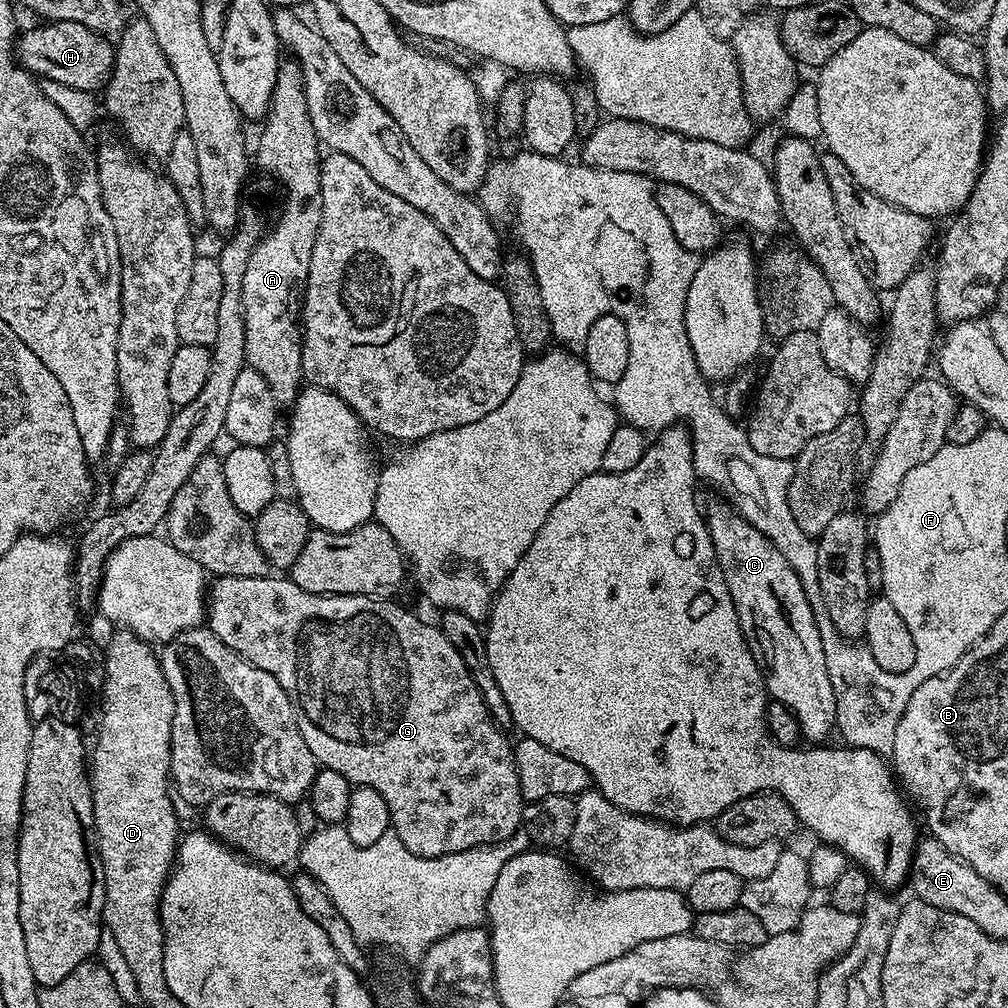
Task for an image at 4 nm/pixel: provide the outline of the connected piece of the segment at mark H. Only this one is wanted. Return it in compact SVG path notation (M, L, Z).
M53 20L41 23L41 25L41 28L32 28L29 32L21 31L19 33L14 51L20 67L31 72L37 78L62 82L62 86L70 86L74 90L86 90L93 94L99 93L108 83L114 67L114 48L109 37L82 26L82 22Z

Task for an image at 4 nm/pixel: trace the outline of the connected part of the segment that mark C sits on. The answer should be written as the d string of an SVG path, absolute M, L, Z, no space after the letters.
M727 502L706 508L708 533L714 542L716 561L726 578L726 590L734 602L740 629L756 665L764 673L764 687L775 703L786 706L798 718L801 737L824 742L836 728L838 693L830 682L830 657L824 649L821 625L814 618L806 590L798 574L778 554L770 538L742 518Z

